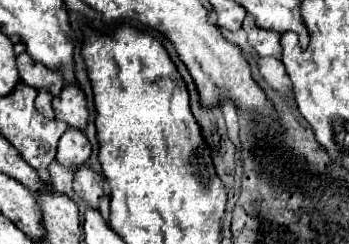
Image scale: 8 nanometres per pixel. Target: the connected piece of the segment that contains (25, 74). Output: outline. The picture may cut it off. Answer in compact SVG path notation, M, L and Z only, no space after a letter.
M26 52L16 56L16 64L20 70L22 82L32 88L46 88L46 90L50 90L50 94L58 94L58 90L64 86L60 72L54 72L54 70L42 66L40 62L34 62Z

